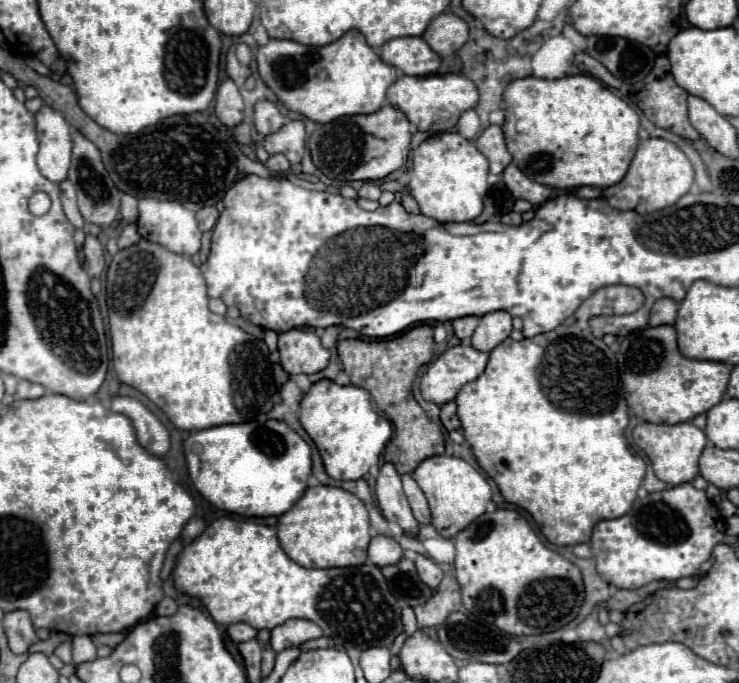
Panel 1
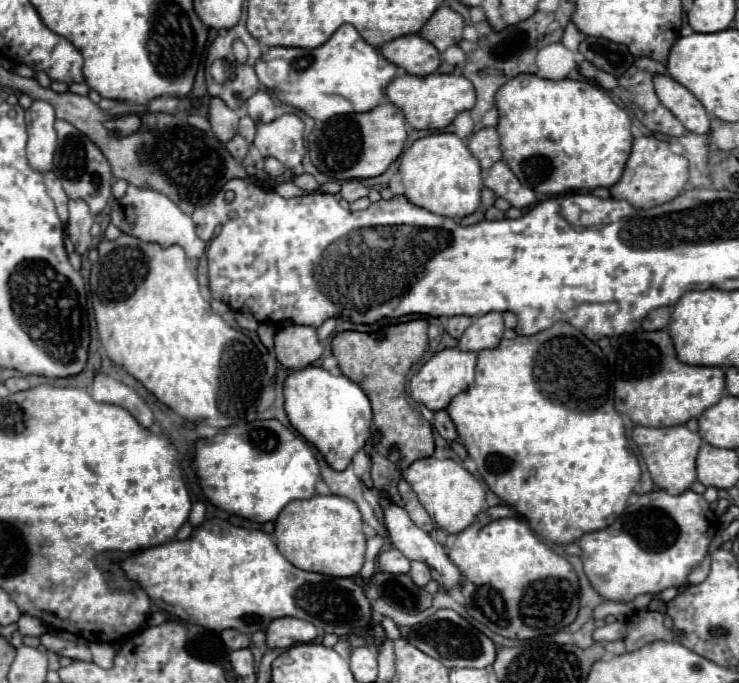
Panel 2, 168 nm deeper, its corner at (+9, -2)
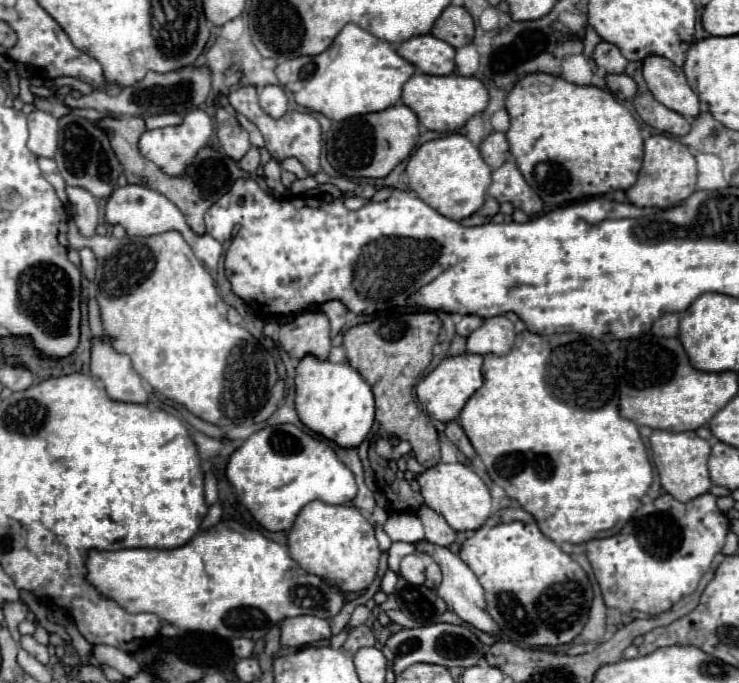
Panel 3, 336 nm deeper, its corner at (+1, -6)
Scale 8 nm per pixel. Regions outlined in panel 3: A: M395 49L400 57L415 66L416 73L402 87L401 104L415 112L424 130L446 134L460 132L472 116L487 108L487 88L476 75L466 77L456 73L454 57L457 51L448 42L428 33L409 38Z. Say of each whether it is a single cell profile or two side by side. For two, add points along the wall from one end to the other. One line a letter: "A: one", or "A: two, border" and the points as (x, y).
A: two, border (416, 71), (431, 75), (446, 75), (455, 72)

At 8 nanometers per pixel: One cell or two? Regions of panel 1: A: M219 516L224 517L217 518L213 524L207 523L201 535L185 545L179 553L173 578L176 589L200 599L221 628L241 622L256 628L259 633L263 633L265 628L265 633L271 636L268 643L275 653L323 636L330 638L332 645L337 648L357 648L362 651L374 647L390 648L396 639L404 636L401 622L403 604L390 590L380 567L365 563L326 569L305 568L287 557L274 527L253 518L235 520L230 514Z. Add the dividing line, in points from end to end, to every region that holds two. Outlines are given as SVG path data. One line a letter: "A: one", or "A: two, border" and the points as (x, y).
A: two, border (268, 633), (279, 623), (289, 618), (301, 617), (313, 621), (324, 635)

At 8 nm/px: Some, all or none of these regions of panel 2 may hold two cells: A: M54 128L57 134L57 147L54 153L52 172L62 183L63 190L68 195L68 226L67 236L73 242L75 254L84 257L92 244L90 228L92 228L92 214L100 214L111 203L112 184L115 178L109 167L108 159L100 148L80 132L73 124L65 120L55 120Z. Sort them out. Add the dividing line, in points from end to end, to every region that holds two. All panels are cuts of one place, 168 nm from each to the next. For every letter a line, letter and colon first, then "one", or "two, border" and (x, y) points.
A: two, border (69, 199), (81, 199), (87, 205), (91, 214)

